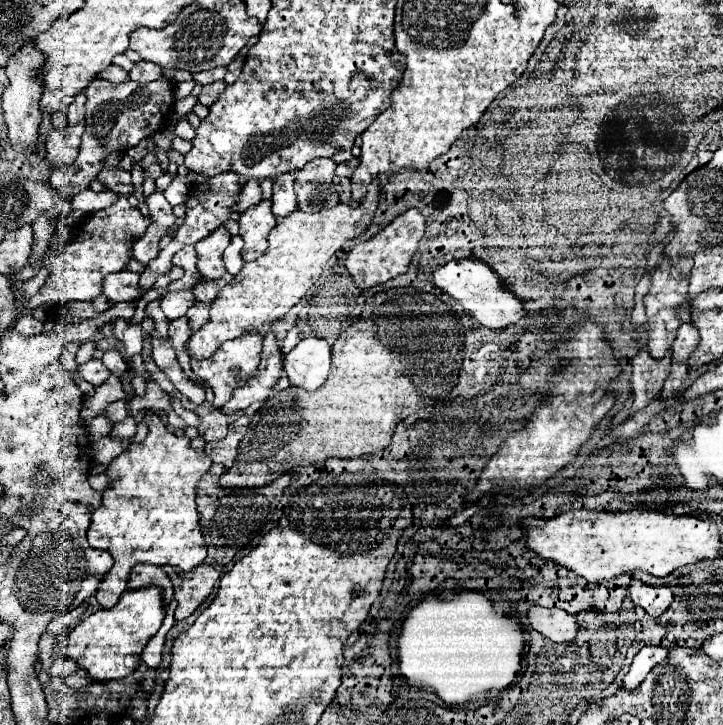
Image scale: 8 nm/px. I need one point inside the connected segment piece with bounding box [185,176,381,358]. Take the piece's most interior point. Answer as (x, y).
(299, 246)

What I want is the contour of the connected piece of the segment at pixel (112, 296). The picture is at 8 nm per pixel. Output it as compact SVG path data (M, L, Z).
M123 270L107 276L107 280L103 280L103 294L107 296L107 300L111 300L111 306L119 302L135 304L141 298L139 274Z

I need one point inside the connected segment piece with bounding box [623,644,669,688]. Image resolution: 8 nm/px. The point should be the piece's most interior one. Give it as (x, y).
(648, 656)

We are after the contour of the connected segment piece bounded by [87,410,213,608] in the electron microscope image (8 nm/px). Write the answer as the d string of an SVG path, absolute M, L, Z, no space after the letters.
M151 410L145 412L143 422L147 422L149 426L147 438L139 444L131 440L127 450L109 462L105 474L111 478L111 484L103 490L101 508L93 512L91 526L87 532L89 546L107 550L115 560L111 570L103 576L95 592L95 598L103 608L111 608L119 600L119 596L127 590L127 576L133 564L137 562L149 562L157 566L175 564L175 566L181 566L183 570L191 570L199 566L207 556L205 540L199 528L199 514L195 508L195 488L197 488L199 478L205 472L209 472L213 462L203 452L193 450L189 438L177 438L175 434L167 432L165 424L155 412Z

